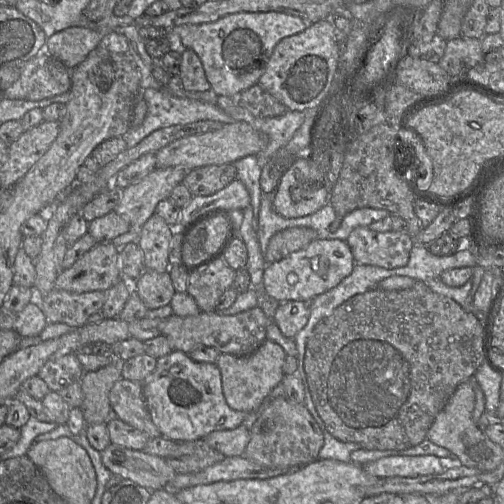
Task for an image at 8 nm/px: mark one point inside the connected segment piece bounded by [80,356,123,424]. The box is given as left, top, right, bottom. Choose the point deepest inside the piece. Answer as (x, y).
(96, 385)

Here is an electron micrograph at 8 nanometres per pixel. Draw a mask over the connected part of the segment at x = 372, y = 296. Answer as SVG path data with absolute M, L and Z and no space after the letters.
M416 282L411 288L399 291L376 287L345 301L314 327L304 354L304 370L310 394L328 432L340 441L357 443L367 450L404 450L423 442L435 418L444 409L456 388L468 381L485 361L485 327L486 324L481 324L473 313L466 312L452 299L433 292L422 282Z

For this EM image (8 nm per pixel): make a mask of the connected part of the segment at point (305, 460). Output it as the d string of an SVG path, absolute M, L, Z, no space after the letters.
M278 398L255 421L243 456L271 468L296 469L317 460L323 444L323 433L305 405Z

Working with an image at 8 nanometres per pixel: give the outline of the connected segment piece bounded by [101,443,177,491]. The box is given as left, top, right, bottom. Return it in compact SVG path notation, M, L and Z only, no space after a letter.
M111 443L101 452L102 461L112 473L151 491L163 489L177 472L166 459Z

